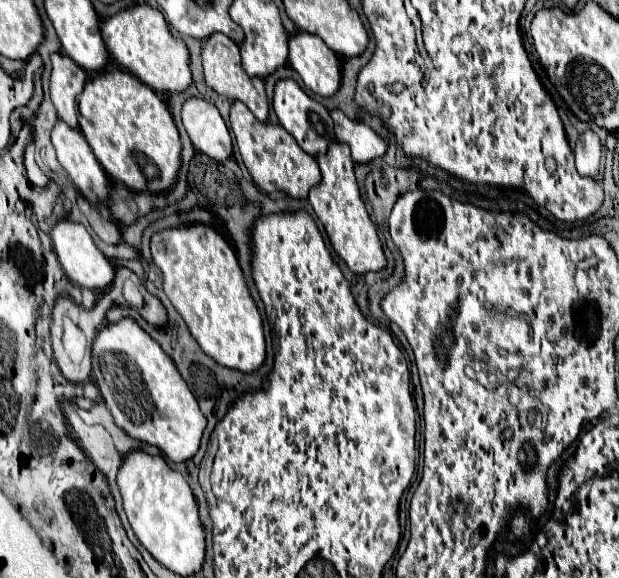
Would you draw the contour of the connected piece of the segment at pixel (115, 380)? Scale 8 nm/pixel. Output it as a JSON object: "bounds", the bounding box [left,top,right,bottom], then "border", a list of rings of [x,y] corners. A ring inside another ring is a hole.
{"bounds":[93,318,207,462],"border":[[[125,318],[115,324],[107,324],[93,342],[93,378],[101,390],[101,396],[111,410],[115,424],[131,438],[157,446],[169,460],[185,462],[199,450],[203,430],[207,426],[205,416],[199,410],[197,398],[173,366],[173,360],[161,350],[161,346],[133,320]]]}

